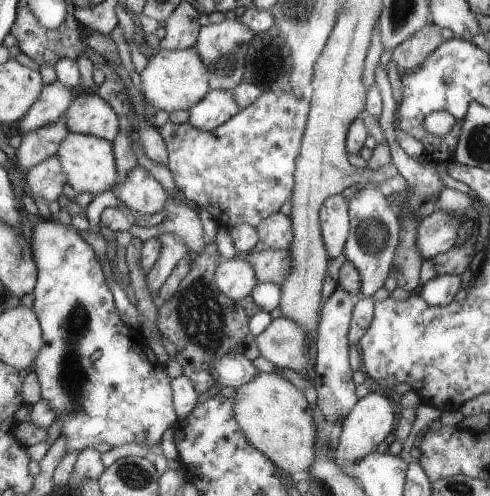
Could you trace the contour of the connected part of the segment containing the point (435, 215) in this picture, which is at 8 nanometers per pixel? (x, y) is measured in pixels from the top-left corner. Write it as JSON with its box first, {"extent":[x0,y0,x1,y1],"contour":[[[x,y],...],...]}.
{"extent":[416,209,465,259],"contour":[[[436,209],[422,218],[417,226],[416,246],[420,256],[433,259],[436,255],[450,250],[456,244],[458,226],[465,217],[456,217],[454,213]]]}

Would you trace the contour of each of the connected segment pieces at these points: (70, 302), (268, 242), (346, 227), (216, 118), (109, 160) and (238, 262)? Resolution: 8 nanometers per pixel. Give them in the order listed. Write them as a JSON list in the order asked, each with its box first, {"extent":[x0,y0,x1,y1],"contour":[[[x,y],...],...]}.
[{"extent":[33,217,178,452],"contour":[[[40,217],[36,220],[34,226],[34,243],[36,253],[38,255],[39,264],[39,283],[35,288],[34,308],[39,313],[40,320],[43,324],[45,343],[42,352],[38,355],[33,366],[37,372],[41,385],[41,394],[50,404],[58,411],[59,420],[62,422],[62,434],[69,438],[71,452],[73,450],[84,450],[94,446],[100,442],[106,442],[112,447],[129,445],[130,443],[141,444],[149,449],[155,448],[163,440],[165,433],[176,424],[178,421],[177,410],[172,406],[172,389],[170,388],[170,378],[166,376],[164,368],[160,366],[160,362],[156,360],[156,353],[152,348],[148,348],[148,343],[142,336],[138,327],[129,325],[122,316],[117,305],[117,300],[114,298],[112,286],[104,274],[104,266],[98,258],[98,252],[94,250],[92,244],[88,244],[80,230],[73,225],[60,223],[55,217],[44,219]]]},{"extent":[257,211,293,249],"contour":[[[281,211],[271,214],[258,224],[257,233],[259,240],[267,248],[289,249],[293,243],[293,228],[290,217]]]},{"extent":[319,194,350,258],"contour":[[[341,194],[329,196],[319,212],[319,221],[327,256],[336,258],[343,253],[350,234],[349,200]]]},{"extent":[189,89,241,131],"contour":[[[212,89],[189,110],[189,123],[203,131],[218,128],[241,111],[233,89]]]},{"extent":[58,132,120,196],"contour":[[[71,132],[61,145],[58,155],[62,157],[71,186],[78,193],[89,192],[96,196],[106,190],[114,190],[120,179],[115,143],[96,135]]]},{"extent":[215,256,260,300],"contour":[[[243,256],[220,263],[215,276],[220,290],[232,300],[242,300],[260,283],[254,267]]]}]

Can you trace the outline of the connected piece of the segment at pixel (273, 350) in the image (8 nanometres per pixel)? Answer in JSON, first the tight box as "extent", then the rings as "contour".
{"extent":[258,316,311,373],"contour":[[[284,316],[273,319],[268,328],[262,334],[259,334],[258,341],[261,356],[270,360],[275,366],[292,368],[296,372],[304,373],[311,362],[307,355],[307,349],[309,348],[307,332],[297,322]]]}

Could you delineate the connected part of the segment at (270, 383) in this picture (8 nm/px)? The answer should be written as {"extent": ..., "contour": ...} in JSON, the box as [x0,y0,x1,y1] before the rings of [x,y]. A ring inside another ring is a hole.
{"extent":[232,373,316,475],"contour":[[[259,373],[254,379],[237,388],[232,400],[235,402],[236,420],[247,439],[268,455],[276,466],[283,468],[290,475],[312,468],[316,460],[316,409],[306,402],[302,390],[294,388],[294,384],[276,373]]]}

